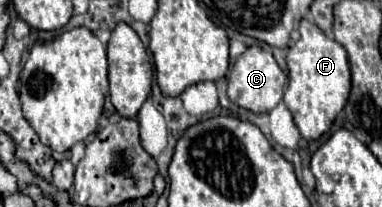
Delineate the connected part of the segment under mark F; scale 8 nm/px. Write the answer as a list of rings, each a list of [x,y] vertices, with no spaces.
[[[303,19],[299,33],[299,41],[289,49],[285,57],[289,69],[289,85],[283,95],[283,103],[291,111],[301,137],[311,141],[327,133],[339,111],[345,107],[351,89],[351,71],[345,49],[335,39],[329,39],[313,21]]]

